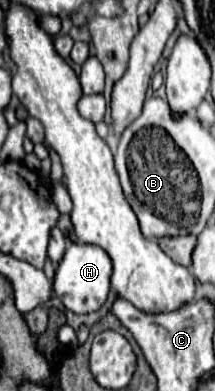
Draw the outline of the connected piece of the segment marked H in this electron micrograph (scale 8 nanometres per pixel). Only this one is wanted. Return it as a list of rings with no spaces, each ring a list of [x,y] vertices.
[[[69,244],[63,260],[57,266],[57,274],[53,280],[55,296],[65,304],[67,310],[75,314],[97,312],[107,302],[111,290],[111,274],[113,264],[111,258],[105,254],[105,250],[91,244]]]

